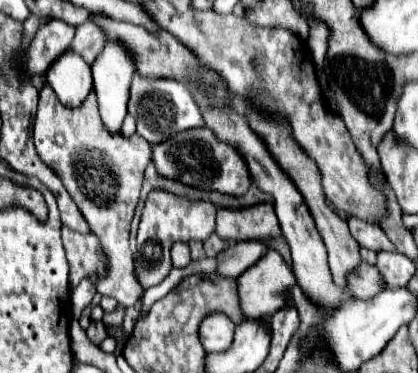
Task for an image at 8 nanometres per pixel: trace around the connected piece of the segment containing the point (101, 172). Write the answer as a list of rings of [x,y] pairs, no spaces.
[[[47,82],[39,92],[33,138],[41,160],[61,178],[63,186],[91,226],[91,232],[101,238],[103,252],[109,258],[109,272],[99,278],[97,292],[101,296],[115,298],[125,308],[133,306],[141,298],[143,288],[135,282],[135,270],[131,270],[135,264],[129,248],[129,228],[125,228],[125,222],[131,224],[139,202],[143,172],[151,162],[151,144],[137,134],[127,138],[123,132],[109,132],[99,116],[95,90],[91,90],[85,98],[83,106],[67,108],[59,102]]]

